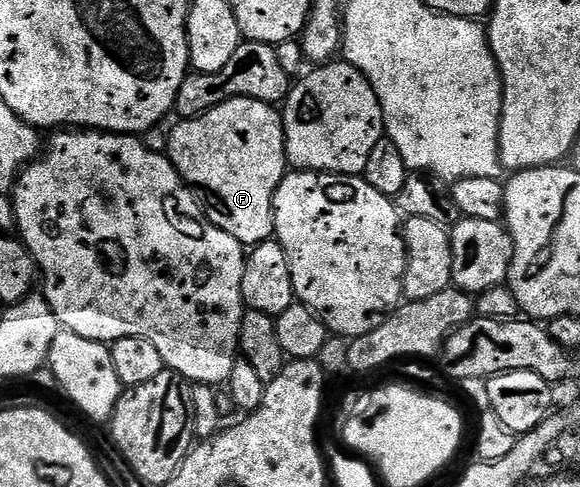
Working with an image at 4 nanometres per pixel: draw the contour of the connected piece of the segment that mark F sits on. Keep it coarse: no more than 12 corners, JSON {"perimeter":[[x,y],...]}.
{"perimeter":[[275,105],[177,121],[166,156],[246,248],[289,169]]}

